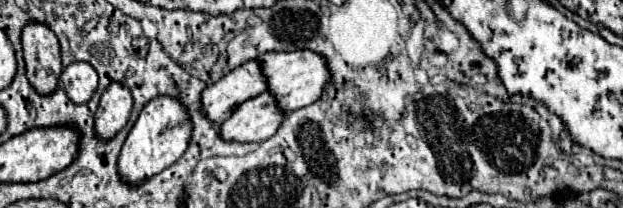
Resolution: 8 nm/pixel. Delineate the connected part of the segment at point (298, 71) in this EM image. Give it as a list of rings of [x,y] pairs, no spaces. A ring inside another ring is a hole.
[[[293,51],[293,53],[265,53],[259,57],[261,73],[267,81],[267,91],[275,95],[277,107],[283,115],[311,105],[323,93],[323,87],[331,81],[331,75],[325,67],[325,59],[313,51]]]

